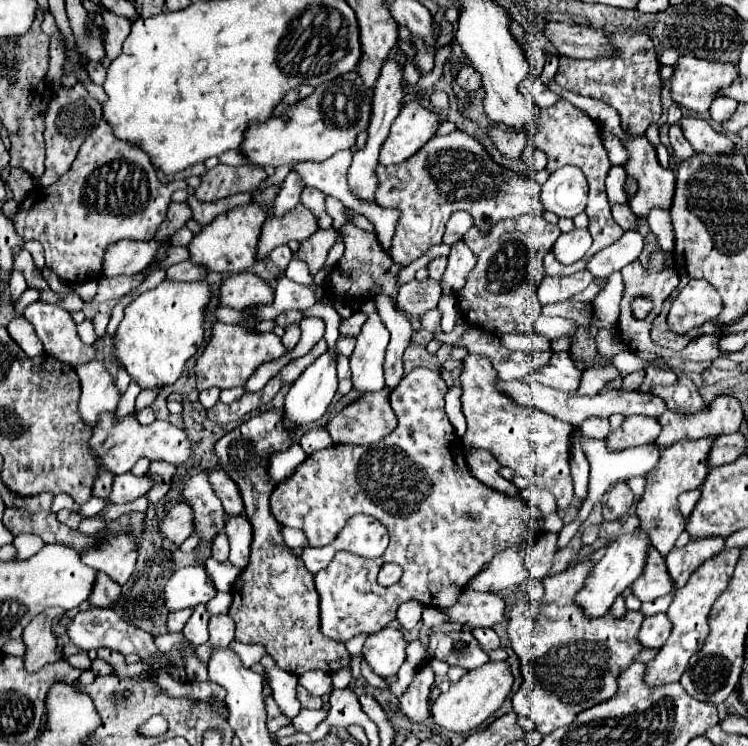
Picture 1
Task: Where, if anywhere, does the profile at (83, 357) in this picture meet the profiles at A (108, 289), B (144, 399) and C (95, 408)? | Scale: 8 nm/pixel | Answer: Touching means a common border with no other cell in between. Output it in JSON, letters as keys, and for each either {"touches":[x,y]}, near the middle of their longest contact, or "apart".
{"A":"apart","B":"apart","C":{"touches":[86,363]}}

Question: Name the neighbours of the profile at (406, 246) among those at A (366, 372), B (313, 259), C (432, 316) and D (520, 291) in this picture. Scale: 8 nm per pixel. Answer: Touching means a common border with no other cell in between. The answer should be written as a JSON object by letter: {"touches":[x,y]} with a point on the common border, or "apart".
{"A":"apart","B":"apart","C":"apart","D":{"touches":[490,227]}}

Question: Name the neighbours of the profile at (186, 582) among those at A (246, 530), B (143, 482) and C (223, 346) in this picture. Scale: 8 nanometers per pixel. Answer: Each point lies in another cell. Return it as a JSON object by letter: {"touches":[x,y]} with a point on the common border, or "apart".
{"A":"apart","B":"apart","C":"apart"}

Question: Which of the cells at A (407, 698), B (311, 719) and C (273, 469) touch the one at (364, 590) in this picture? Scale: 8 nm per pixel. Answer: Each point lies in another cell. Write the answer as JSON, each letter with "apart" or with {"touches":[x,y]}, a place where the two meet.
{"A":"apart","B":"apart","C":{"touches":[294,471]}}

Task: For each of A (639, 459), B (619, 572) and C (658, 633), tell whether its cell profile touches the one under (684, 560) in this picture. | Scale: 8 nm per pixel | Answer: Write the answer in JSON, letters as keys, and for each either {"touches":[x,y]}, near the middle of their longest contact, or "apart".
{"A":"apart","B":"apart","C":"apart"}

